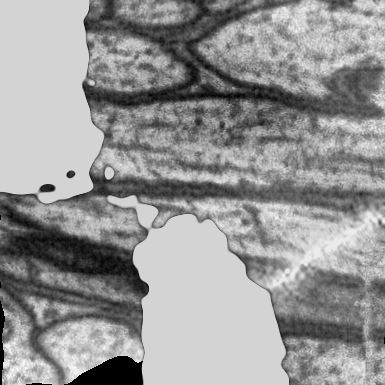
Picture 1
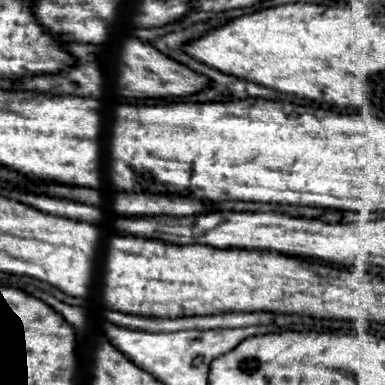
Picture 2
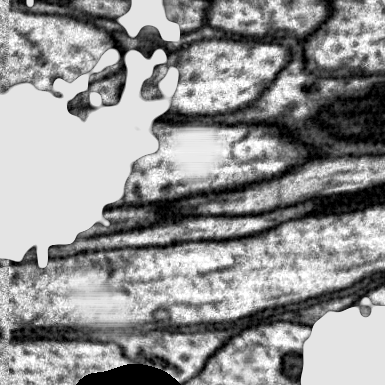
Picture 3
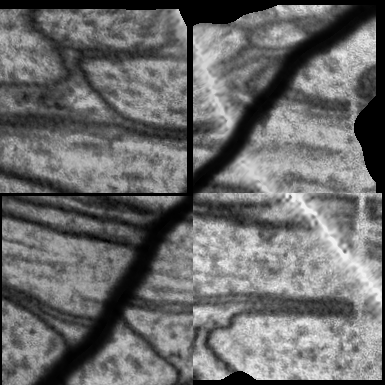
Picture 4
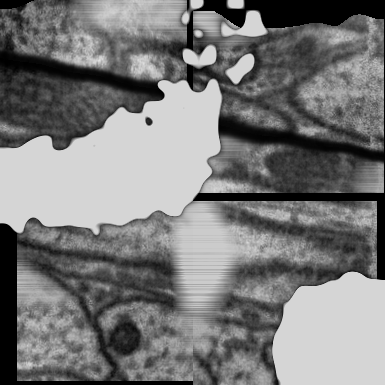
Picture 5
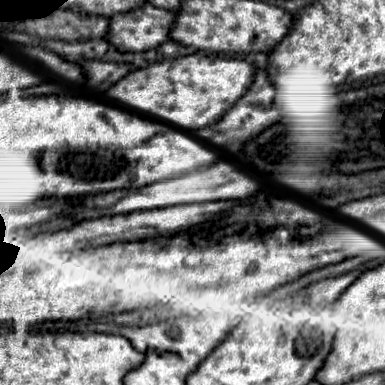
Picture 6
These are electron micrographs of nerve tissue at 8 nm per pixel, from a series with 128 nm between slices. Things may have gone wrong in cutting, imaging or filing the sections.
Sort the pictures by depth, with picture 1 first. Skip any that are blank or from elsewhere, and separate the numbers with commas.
1, 2, 4, 3, 6, 5

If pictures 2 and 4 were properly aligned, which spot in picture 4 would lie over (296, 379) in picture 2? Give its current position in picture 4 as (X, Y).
(291, 357)

